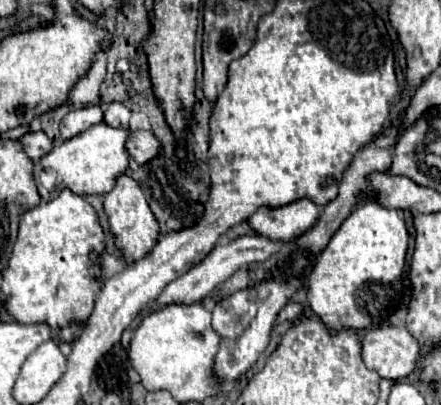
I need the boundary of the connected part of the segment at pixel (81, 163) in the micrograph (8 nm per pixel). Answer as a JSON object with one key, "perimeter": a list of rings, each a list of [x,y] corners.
{"perimeter":[[[105,122],[91,126],[89,130],[85,130],[83,134],[65,140],[59,146],[53,146],[53,150],[49,154],[45,154],[39,162],[35,162],[33,166],[33,176],[37,186],[39,182],[39,174],[45,168],[55,170],[57,180],[55,180],[55,188],[69,188],[77,194],[107,194],[113,190],[115,186],[115,178],[119,174],[127,172],[129,166],[129,154],[125,150],[125,140],[127,140],[127,130],[121,128],[111,128]]]}

